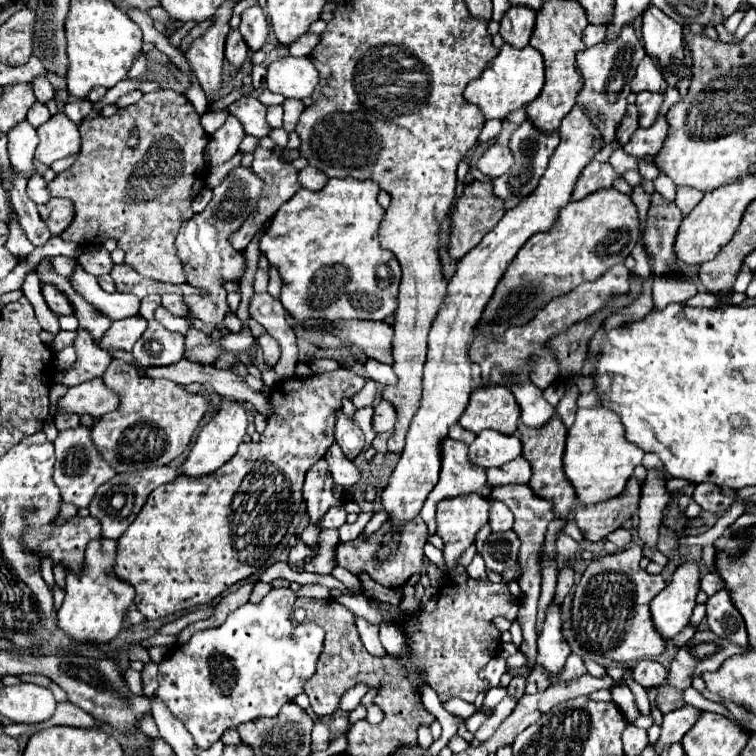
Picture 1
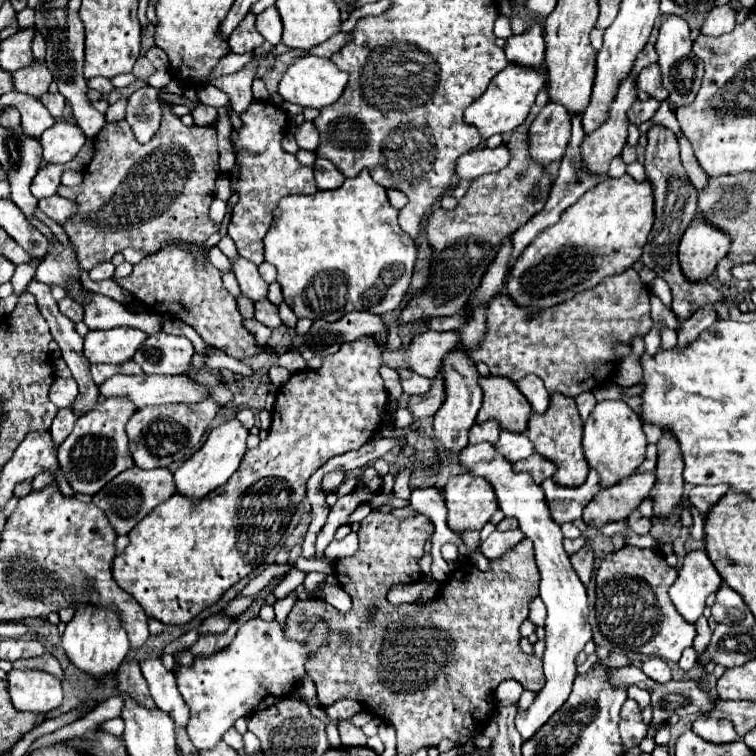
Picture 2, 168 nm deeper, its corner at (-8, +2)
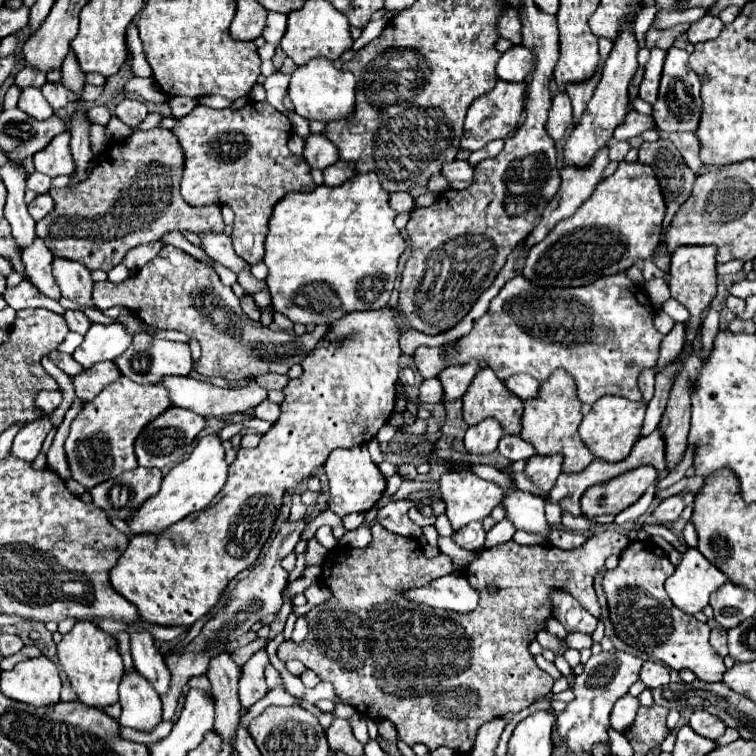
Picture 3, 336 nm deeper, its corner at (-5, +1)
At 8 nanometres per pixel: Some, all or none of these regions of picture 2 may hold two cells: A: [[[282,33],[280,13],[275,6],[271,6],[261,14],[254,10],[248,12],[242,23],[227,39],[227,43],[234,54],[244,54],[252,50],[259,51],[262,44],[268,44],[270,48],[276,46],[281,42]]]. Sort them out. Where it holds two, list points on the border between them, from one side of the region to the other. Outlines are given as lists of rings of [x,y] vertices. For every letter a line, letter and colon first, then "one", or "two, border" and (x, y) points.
A: two, border (257, 14), (254, 25), (266, 43)

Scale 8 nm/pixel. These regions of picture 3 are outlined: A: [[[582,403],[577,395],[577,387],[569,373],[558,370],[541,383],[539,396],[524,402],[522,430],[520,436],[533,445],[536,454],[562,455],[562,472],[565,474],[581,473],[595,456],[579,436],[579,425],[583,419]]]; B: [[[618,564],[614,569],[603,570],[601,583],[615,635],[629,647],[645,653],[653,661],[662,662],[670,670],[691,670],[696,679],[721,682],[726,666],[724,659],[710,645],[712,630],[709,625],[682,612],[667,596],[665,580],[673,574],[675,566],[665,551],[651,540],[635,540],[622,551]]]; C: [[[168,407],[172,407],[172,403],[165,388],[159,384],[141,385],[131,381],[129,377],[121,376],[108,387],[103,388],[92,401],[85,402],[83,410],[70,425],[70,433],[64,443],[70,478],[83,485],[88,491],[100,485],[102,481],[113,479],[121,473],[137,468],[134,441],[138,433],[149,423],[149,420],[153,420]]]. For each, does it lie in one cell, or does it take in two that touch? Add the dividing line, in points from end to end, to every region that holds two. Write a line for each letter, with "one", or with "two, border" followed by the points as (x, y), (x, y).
A: one
B: one
C: one

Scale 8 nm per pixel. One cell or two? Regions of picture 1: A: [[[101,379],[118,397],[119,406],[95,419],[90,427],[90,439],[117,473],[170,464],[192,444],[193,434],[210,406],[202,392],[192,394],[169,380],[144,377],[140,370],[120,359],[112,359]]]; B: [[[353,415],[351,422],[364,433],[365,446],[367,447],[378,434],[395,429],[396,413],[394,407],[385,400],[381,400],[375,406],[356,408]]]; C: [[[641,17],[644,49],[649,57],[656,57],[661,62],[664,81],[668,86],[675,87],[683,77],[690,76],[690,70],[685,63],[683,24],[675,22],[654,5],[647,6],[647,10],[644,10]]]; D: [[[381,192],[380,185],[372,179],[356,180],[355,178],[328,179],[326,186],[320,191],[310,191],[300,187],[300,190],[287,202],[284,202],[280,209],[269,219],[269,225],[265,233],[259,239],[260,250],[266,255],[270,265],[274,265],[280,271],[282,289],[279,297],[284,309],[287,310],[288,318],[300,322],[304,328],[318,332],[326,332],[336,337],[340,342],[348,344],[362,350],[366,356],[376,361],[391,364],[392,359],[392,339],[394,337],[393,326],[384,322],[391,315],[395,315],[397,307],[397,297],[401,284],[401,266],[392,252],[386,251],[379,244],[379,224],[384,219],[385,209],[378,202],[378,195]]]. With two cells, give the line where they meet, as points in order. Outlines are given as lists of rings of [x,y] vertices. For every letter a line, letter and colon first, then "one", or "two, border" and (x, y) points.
A: one
B: two, border (373, 406), (370, 423), (376, 435)
C: one
D: two, border (383, 321), (356, 318), (329, 320), (309, 317), (300, 322)

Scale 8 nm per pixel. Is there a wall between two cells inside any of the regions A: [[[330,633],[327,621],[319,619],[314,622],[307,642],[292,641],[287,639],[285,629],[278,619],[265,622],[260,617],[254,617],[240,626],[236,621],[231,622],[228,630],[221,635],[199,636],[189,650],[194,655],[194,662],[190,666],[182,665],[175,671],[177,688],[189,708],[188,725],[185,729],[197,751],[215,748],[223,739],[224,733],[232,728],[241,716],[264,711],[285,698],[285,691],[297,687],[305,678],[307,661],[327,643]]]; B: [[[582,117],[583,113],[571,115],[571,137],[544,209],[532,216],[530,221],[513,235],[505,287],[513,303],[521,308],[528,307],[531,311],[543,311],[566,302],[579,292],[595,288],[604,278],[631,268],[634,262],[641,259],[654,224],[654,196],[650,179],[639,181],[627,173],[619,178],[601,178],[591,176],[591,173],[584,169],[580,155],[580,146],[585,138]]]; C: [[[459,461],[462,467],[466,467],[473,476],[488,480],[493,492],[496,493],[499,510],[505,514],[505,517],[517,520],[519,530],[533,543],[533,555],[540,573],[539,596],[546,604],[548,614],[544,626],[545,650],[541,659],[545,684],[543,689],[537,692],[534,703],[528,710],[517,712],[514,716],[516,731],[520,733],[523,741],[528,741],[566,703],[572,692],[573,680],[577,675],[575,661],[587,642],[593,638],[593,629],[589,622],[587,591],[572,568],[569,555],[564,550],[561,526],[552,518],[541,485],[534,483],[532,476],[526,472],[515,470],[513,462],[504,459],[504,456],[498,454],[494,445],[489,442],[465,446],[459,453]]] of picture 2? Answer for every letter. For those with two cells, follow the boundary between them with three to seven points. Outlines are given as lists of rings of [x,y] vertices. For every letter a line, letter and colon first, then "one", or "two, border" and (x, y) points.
A: two, border (239, 626), (233, 639), (224, 649), (194, 657)
B: two, border (602, 178), (582, 194), (554, 223), (546, 227), (524, 249), (508, 275)
C: one

